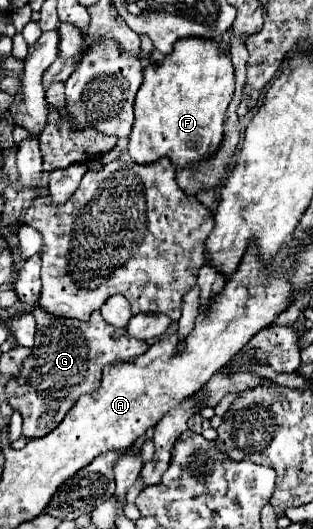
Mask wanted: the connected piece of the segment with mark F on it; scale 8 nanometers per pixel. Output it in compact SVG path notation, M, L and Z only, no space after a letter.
M184 38L170 56L144 68L144 82L134 100L134 126L128 154L138 164L152 164L168 156L176 168L194 166L210 158L222 138L226 108L234 94L234 68L218 42Z

